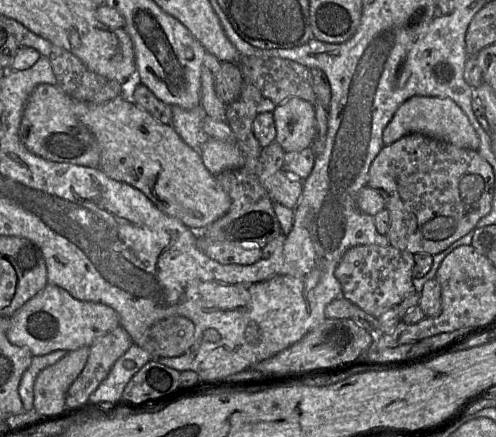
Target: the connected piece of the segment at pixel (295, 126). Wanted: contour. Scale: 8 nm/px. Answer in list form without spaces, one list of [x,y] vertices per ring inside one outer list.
[[[290,98],[273,111],[276,142],[285,152],[311,148],[317,135],[314,104],[301,98]]]

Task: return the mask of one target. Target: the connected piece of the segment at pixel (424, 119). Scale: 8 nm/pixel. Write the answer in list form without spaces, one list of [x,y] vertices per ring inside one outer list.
[[[415,96],[405,101],[383,131],[383,143],[390,145],[405,135],[420,133],[457,147],[478,150],[479,137],[463,110],[449,98]]]

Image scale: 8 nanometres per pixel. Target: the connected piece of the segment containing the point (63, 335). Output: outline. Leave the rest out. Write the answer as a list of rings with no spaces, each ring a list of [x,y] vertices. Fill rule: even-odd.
[[[49,284],[9,317],[7,338],[13,345],[26,347],[33,356],[56,350],[74,351],[90,347],[97,339],[120,326],[120,317],[108,305],[81,301],[65,289]]]

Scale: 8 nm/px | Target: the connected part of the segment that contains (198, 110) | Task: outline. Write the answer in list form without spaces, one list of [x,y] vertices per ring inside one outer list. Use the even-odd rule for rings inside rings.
[[[201,104],[189,110],[172,106],[170,125],[188,146],[201,151],[209,139],[208,134],[203,129],[203,122],[206,116]]]

